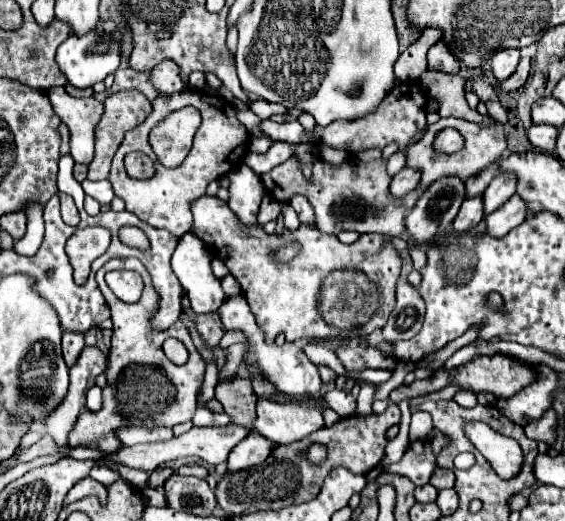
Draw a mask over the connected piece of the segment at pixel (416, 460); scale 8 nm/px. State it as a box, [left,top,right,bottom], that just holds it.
[387,439,435,485]

